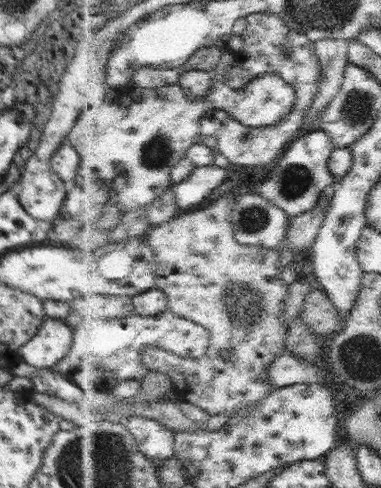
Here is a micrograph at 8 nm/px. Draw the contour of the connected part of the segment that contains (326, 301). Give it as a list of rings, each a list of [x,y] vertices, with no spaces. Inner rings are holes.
[[[317,284],[306,298],[301,318],[314,333],[321,335],[322,338],[335,332],[340,333],[346,326],[346,318],[341,316],[339,308],[327,291]]]

